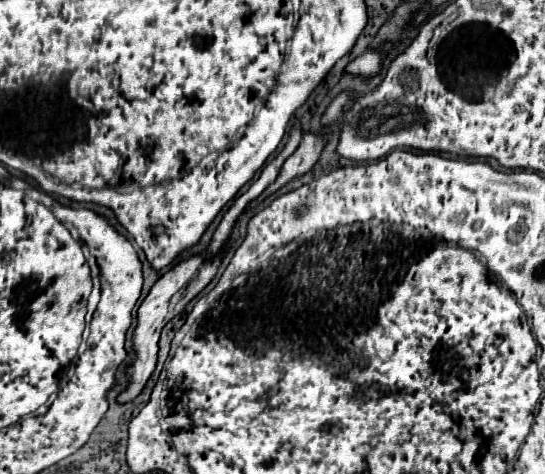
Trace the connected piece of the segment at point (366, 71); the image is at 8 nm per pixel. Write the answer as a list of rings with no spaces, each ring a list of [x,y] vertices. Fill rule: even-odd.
[[[364,52],[362,56],[354,58],[348,66],[346,66],[346,72],[350,74],[362,74],[362,76],[372,76],[380,70],[380,62],[382,62],[382,56],[380,52]]]

